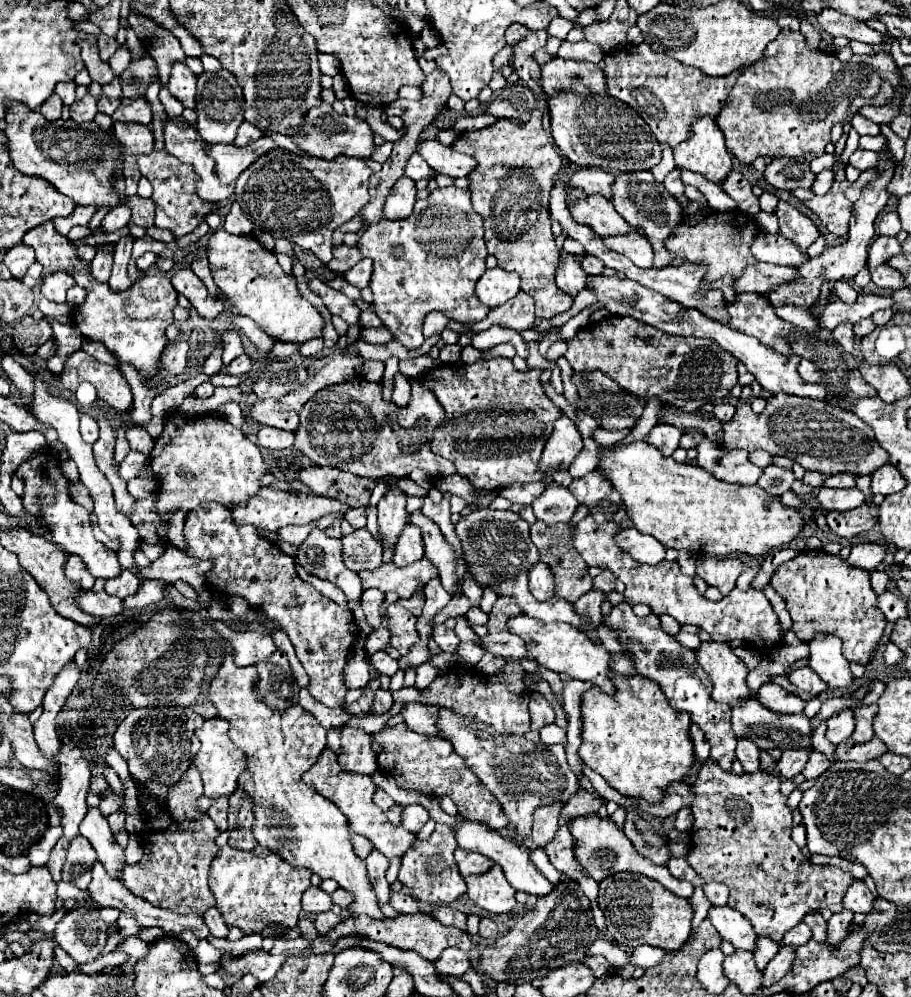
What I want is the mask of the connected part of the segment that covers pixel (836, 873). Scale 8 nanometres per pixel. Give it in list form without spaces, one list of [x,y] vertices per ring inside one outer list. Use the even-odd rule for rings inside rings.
[[[708,759],[692,789],[696,801],[690,807],[694,827],[690,831],[692,845],[688,855],[692,859],[688,863],[705,883],[726,883],[728,907],[746,915],[758,937],[780,943],[784,933],[798,925],[806,913],[822,909],[838,913],[843,909],[842,898],[852,875],[834,865],[814,865],[792,841],[792,811],[780,793],[776,773],[734,775],[722,771],[714,759]],[[800,875],[806,875],[802,883]]]

